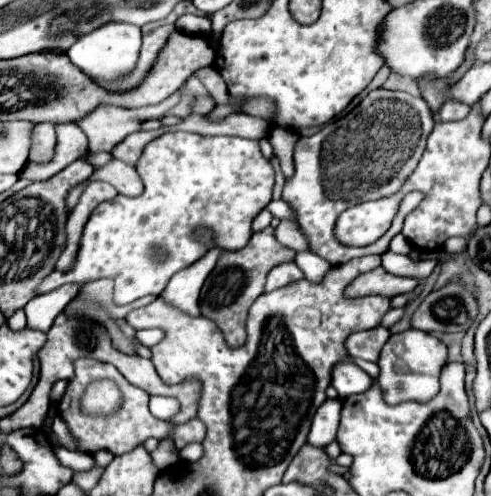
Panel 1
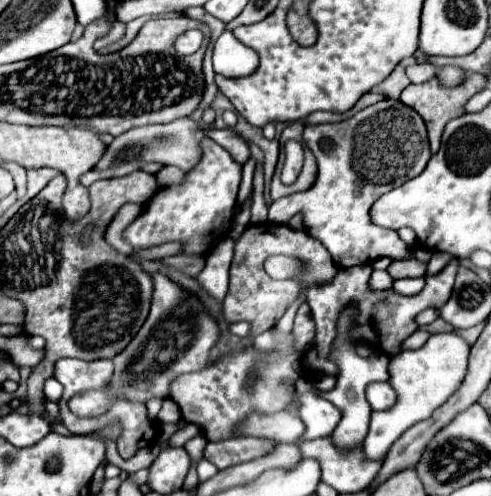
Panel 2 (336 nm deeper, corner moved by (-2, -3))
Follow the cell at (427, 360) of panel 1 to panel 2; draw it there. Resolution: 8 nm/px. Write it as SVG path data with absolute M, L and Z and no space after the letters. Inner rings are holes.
M455 332L433 334L427 344L419 350L403 350L389 362L389 384L397 392L397 404L385 412L373 412L369 432L363 440L363 454L369 460L385 460L393 442L409 430L413 424L429 418L455 390L459 382L467 376L471 346Z

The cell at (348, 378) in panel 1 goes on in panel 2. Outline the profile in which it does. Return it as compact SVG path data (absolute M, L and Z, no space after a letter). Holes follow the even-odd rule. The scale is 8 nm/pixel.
M375 382L367 386L367 400L373 410L387 410L395 404L395 390L387 382Z

